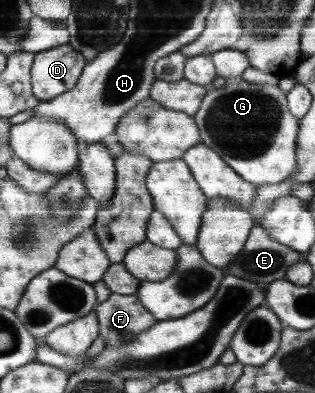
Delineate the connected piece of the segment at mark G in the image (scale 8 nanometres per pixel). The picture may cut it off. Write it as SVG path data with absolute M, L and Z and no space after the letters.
M241 76L227 78L224 87L208 91L194 117L202 142L257 188L286 181L298 169L299 119L287 106L287 94L277 85L246 82Z

